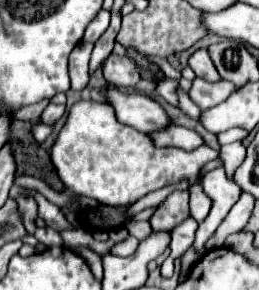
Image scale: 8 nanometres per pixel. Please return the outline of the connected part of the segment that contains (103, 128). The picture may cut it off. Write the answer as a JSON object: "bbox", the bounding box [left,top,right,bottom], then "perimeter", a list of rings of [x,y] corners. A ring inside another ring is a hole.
{"bbox":[50,102,240,254],"perimeter":[[[76,102],[70,108],[66,126],[60,130],[58,140],[50,150],[50,158],[68,190],[78,196],[94,198],[106,206],[130,206],[146,194],[160,190],[162,186],[178,184],[182,180],[186,180],[188,186],[200,184],[204,192],[212,198],[212,208],[196,230],[193,246],[199,254],[206,251],[206,241],[214,234],[222,218],[240,196],[240,186],[226,178],[224,168],[202,174],[202,166],[218,158],[216,150],[212,150],[210,146],[200,146],[192,152],[172,146],[158,148],[148,134],[140,134],[138,130],[116,122],[116,112],[106,102]]]}

